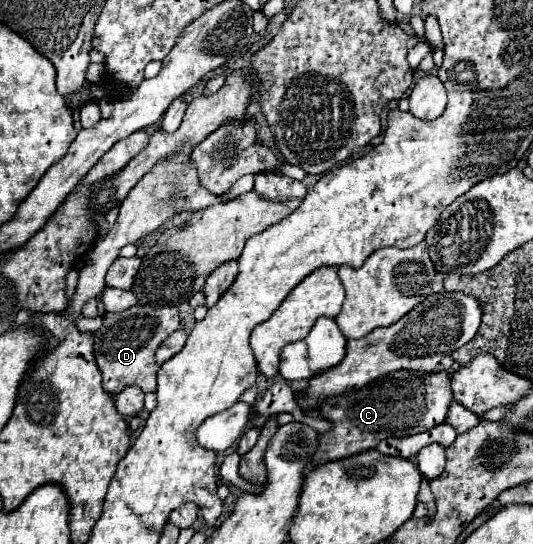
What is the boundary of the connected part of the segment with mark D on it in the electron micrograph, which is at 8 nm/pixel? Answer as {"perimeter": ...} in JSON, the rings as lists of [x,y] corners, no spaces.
{"perimeter":[[[135,305],[121,313],[105,313],[103,327],[95,331],[95,357],[103,373],[103,389],[117,393],[127,385],[137,385],[143,393],[153,393],[157,383],[155,375],[159,365],[155,363],[157,347],[179,329],[177,307],[151,307]]]}

